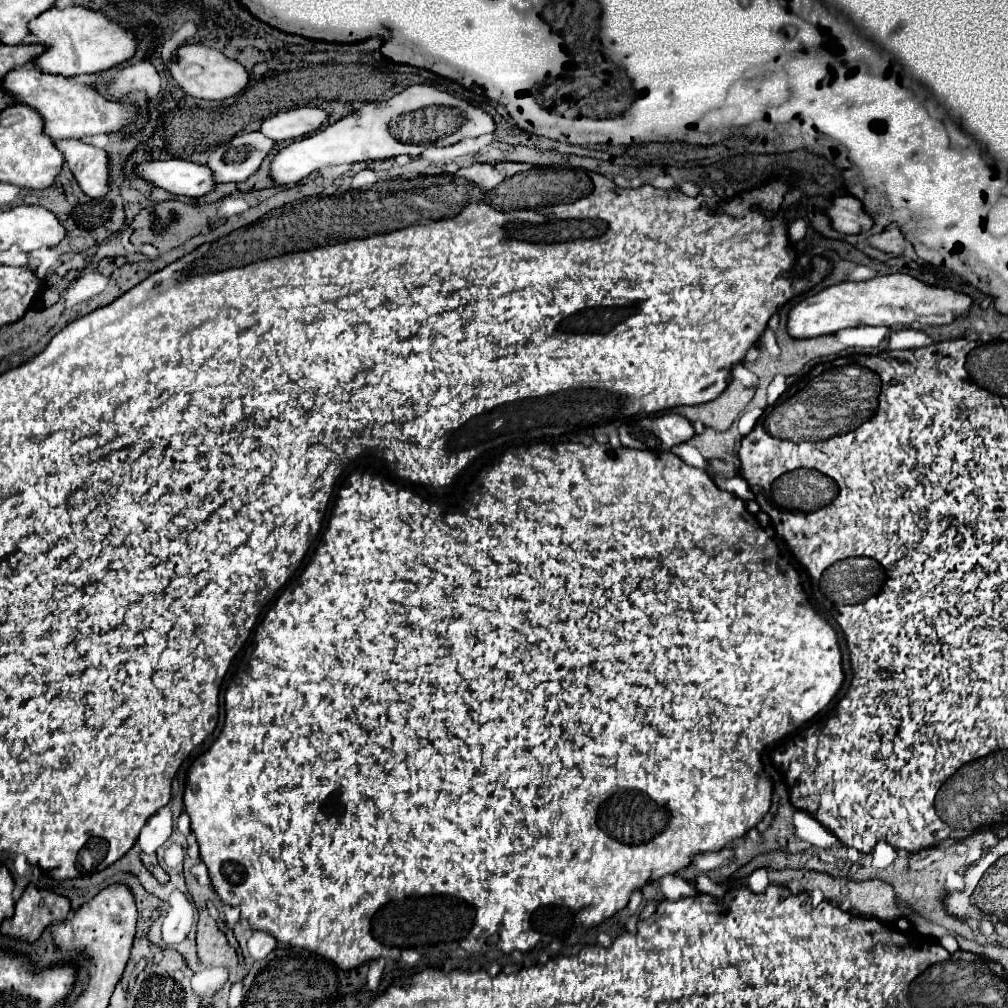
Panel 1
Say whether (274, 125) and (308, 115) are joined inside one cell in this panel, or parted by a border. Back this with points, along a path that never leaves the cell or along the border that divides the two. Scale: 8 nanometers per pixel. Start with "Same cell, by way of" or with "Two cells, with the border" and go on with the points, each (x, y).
Same cell, by way of (291, 121)

